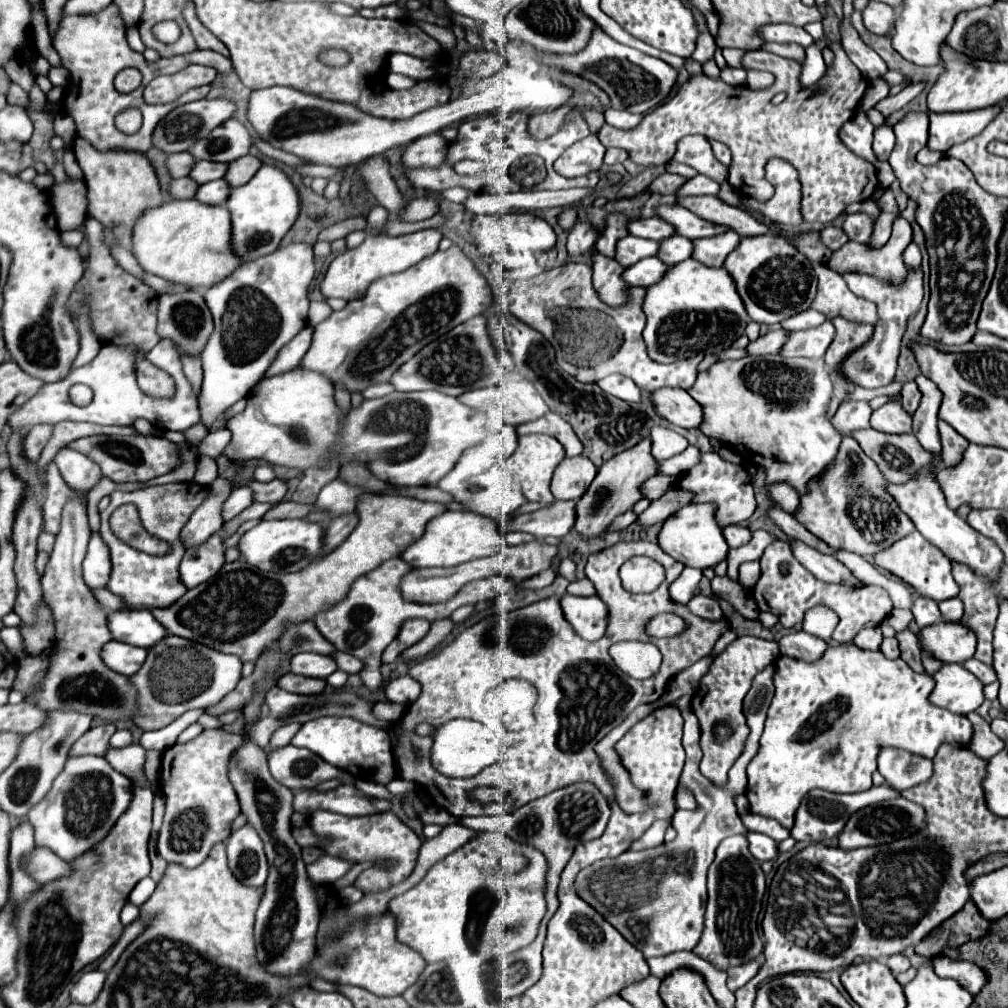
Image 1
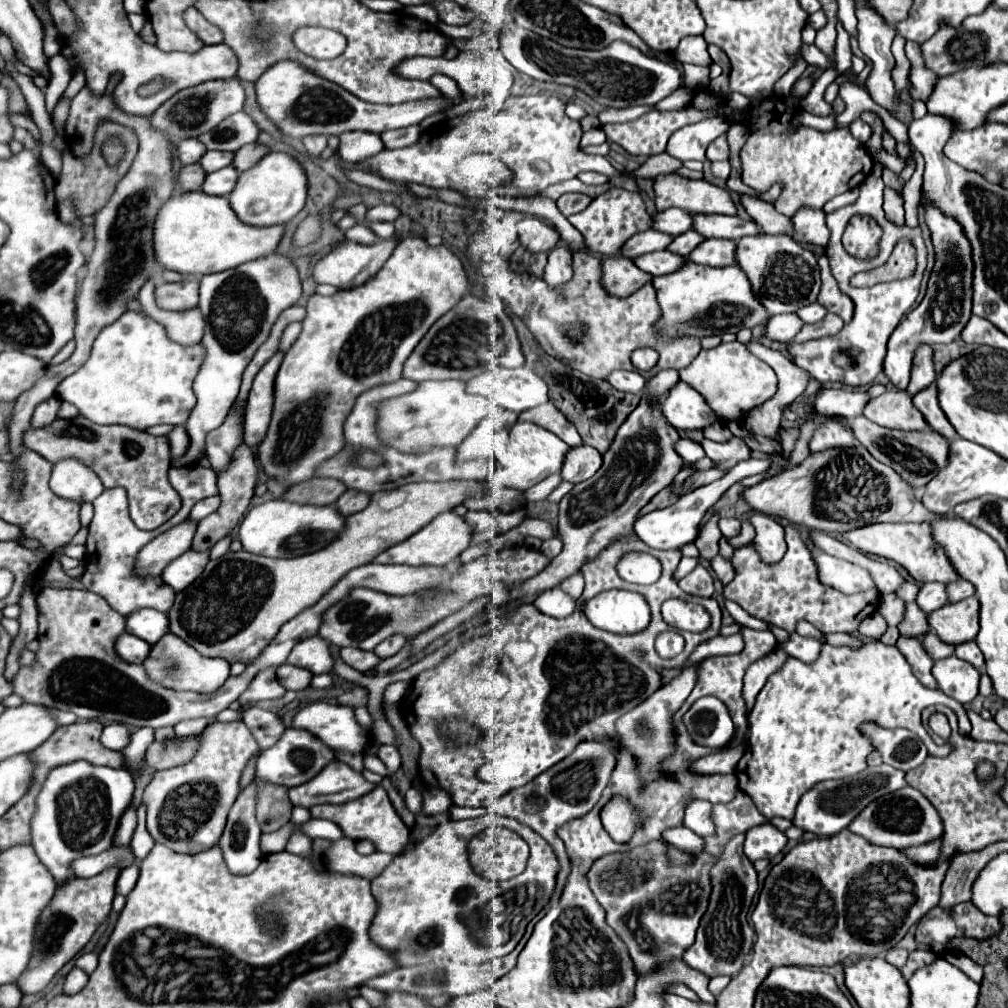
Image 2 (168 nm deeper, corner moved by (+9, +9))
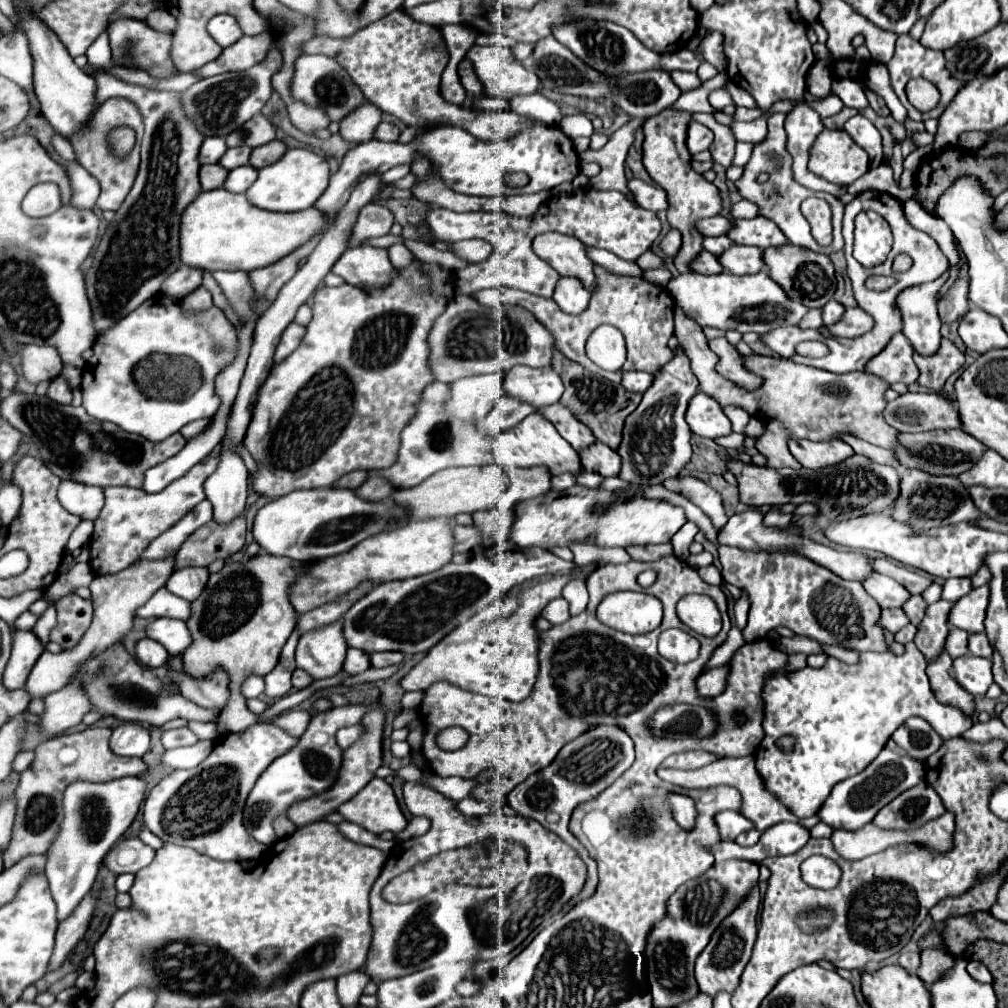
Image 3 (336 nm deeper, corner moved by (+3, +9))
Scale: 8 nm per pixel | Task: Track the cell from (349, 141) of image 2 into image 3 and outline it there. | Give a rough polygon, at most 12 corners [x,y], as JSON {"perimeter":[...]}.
{"perimeter":[[365,100],[339,122],[351,144],[371,140],[383,112]]}

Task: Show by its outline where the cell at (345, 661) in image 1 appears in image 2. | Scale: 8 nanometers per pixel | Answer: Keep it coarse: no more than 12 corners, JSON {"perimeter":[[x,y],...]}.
{"perimeter":[[341,648],[341,658],[359,672],[381,662],[375,652]]}

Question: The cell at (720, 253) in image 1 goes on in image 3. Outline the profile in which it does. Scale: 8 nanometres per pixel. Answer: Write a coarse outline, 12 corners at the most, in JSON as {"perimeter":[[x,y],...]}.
{"perimeter":[[731,246],[721,262],[733,274],[765,270],[763,250]]}

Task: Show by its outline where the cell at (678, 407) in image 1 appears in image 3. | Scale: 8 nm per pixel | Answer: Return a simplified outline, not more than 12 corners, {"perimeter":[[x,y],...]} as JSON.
{"perimeter":[[707,394],[687,410],[691,432],[703,438],[731,434],[719,402]]}

